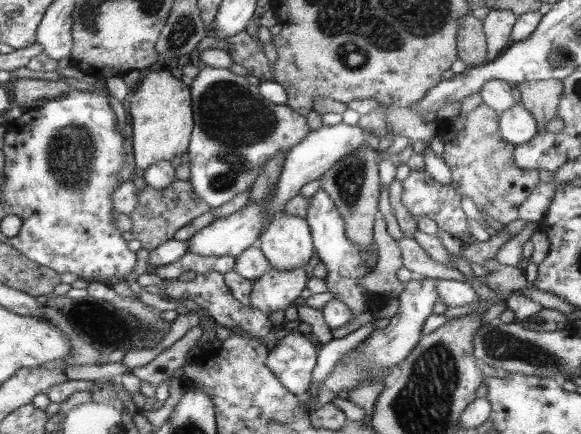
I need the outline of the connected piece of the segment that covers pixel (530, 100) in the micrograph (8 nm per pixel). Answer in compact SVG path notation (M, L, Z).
M558 79L524 81L516 87L522 93L522 105L538 121L538 134L542 134L546 131L546 124L556 118L560 111L560 101L565 91L563 81Z

